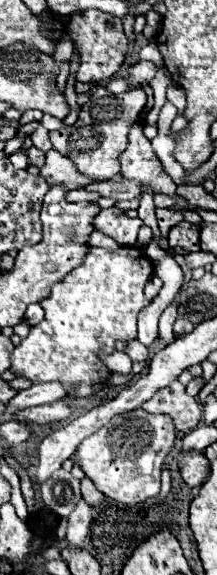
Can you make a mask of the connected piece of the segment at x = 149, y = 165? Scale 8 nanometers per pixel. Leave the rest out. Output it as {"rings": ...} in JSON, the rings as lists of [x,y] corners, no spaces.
{"rings":[[[136,122],[130,130],[130,142],[128,142],[128,148],[124,150],[124,154],[120,156],[120,164],[122,164],[120,174],[130,180],[140,180],[142,190],[146,186],[152,186],[154,192],[168,194],[168,196],[176,198],[178,204],[188,204],[186,200],[182,200],[176,194],[176,184],[164,172],[162,162],[158,160],[156,152],[152,150],[150,140],[142,132],[140,122]]]}

